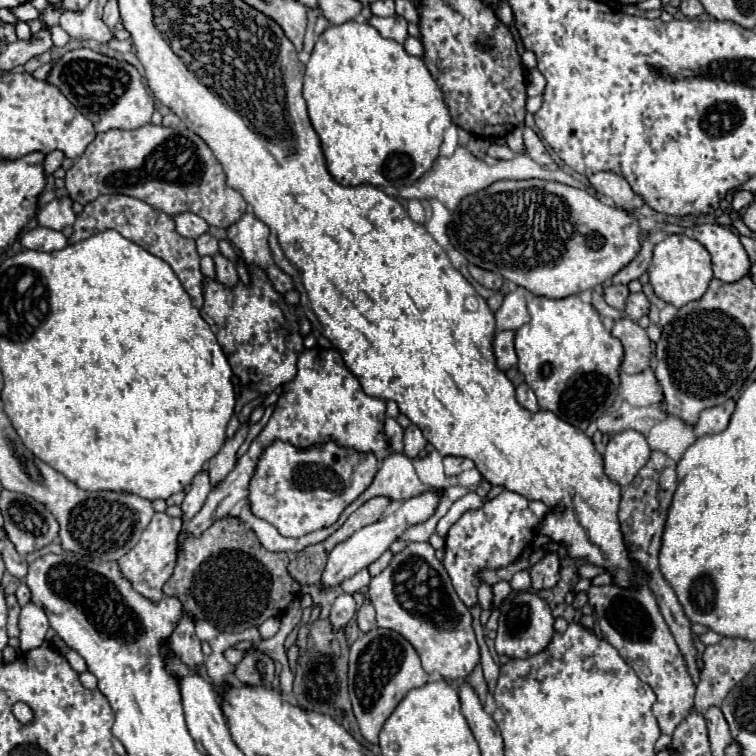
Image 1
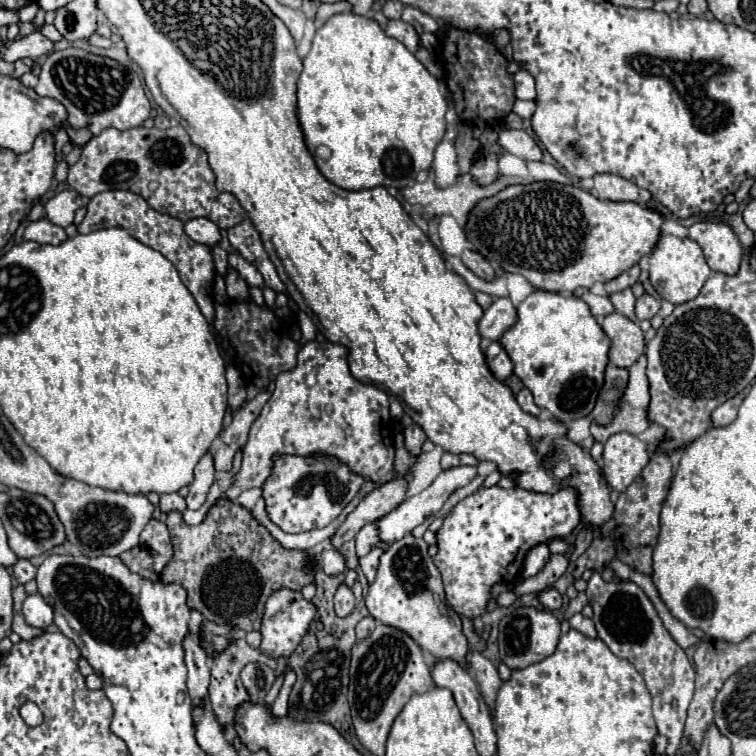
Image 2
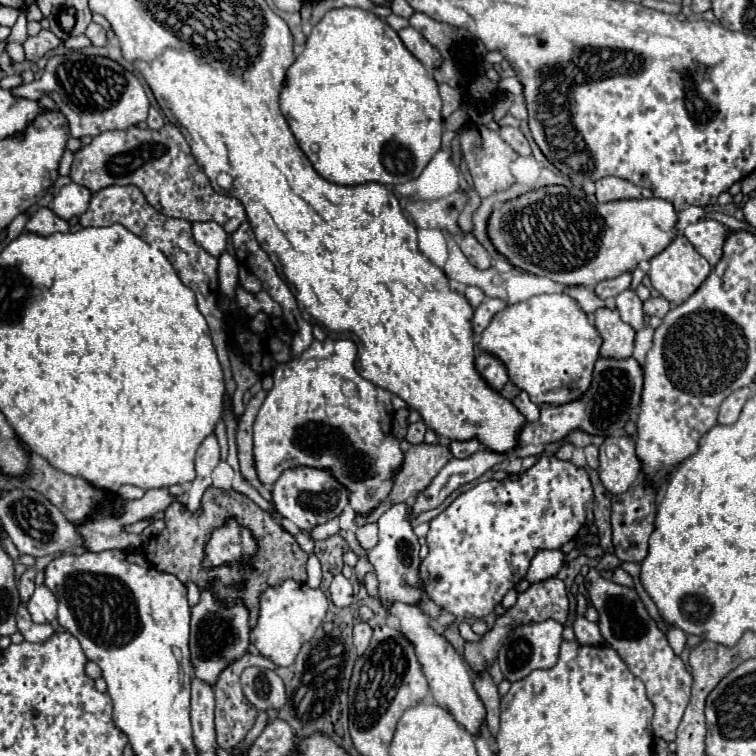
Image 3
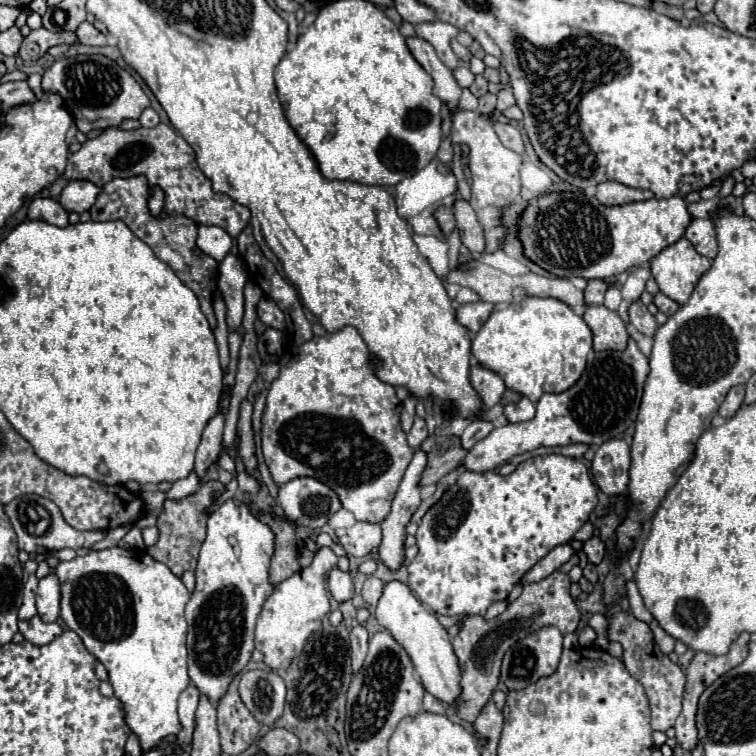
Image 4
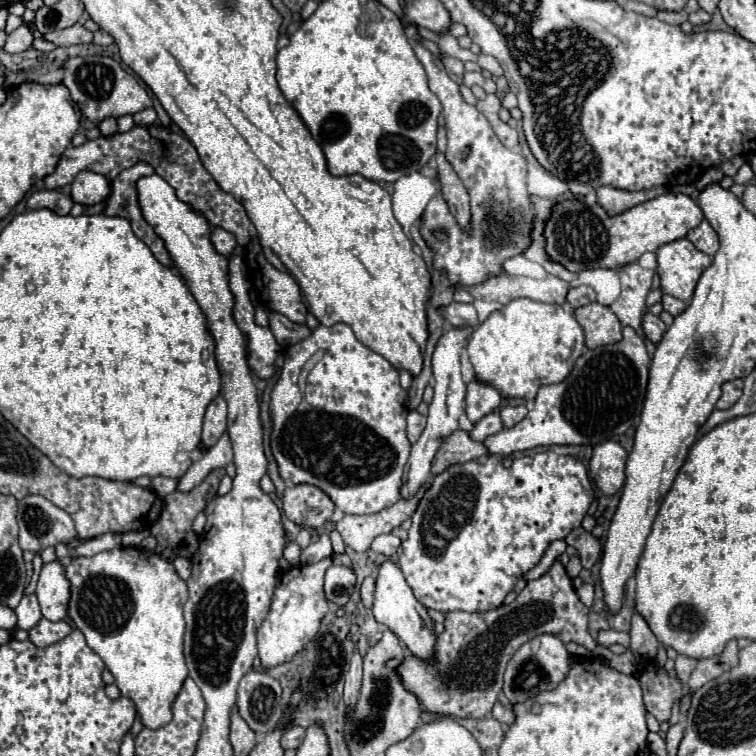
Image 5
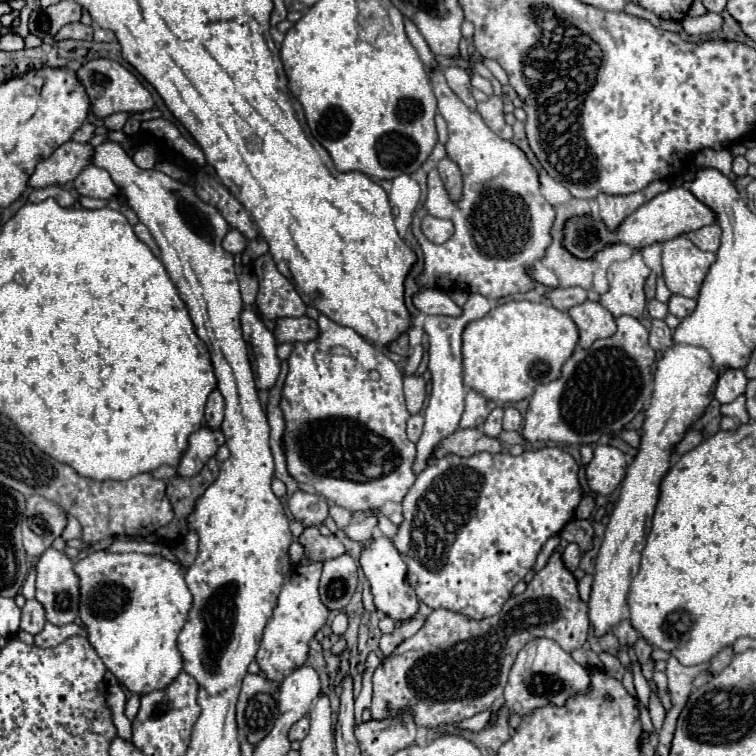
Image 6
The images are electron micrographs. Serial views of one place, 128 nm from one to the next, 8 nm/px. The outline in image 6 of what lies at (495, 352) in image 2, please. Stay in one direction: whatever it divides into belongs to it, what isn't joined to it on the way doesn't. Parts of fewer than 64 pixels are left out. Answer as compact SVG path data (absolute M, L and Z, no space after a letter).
M468 390L460 428L480 428L480 424L484 424L486 416L488 416L488 412L492 412L492 408L496 408L496 404L492 400L484 398L476 390Z

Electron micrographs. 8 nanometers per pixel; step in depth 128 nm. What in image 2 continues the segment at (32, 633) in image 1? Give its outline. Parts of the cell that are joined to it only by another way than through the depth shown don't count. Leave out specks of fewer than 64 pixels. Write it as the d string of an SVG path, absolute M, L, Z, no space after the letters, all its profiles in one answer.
M40 594L28 596L24 600L22 614L24 614L24 620L34 628L46 630L52 624L52 606L48 602L44 602L44 598Z

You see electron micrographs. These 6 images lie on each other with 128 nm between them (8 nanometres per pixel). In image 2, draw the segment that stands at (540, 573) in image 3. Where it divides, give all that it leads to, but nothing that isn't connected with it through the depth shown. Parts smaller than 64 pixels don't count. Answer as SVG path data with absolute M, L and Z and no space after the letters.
M538 544L538 546L534 546L534 548L526 554L522 576L524 576L524 578L530 578L530 576L538 574L540 568L546 564L548 556L550 556L550 550L548 550L546 544Z

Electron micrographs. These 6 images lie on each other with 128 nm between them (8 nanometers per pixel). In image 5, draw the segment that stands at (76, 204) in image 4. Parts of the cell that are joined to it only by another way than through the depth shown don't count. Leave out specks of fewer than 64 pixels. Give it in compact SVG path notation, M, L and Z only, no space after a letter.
M80 172L72 182L70 196L82 206L94 206L110 194L110 182L96 172Z

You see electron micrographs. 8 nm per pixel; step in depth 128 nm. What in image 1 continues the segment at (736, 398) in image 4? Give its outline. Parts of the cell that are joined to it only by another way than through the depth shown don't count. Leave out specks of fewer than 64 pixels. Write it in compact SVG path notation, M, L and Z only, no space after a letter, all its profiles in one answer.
M726 400L720 406L712 406L712 408L702 410L700 418L698 418L696 426L694 426L696 438L706 436L706 434L722 432L728 426L728 422L730 422L732 412L734 412L734 400Z

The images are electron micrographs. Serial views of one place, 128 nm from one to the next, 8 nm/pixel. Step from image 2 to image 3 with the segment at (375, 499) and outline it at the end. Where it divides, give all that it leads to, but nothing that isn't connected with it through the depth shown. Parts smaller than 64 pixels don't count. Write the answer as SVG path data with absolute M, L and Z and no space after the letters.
M408 408L398 410L398 412L394 414L394 436L400 440L400 448L402 448L402 452L404 452L404 460L402 460L400 468L394 472L394 486L392 486L388 498L386 498L382 504L378 504L368 516L362 516L362 514L356 516L356 526L364 526L364 524L370 524L370 522L378 522L378 518L380 518L390 506L394 506L394 504L398 504L398 502L410 502L418 492L422 492L422 490L432 482L432 478L444 468L444 464L452 460L452 454L448 452L448 446L442 446L442 444L432 444L432 446L430 446L430 444L418 444L418 446L412 446L412 444L408 444L408 442L406 442L406 428L408 428L406 416L408 416Z

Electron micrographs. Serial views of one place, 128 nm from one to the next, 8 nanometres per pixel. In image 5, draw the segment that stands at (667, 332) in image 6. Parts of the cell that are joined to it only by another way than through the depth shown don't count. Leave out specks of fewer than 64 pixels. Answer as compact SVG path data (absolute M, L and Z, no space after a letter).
M644 310L644 314L642 314L642 330L644 330L644 336L650 342L658 344L662 334L666 332L666 324L658 316L654 316L650 310Z

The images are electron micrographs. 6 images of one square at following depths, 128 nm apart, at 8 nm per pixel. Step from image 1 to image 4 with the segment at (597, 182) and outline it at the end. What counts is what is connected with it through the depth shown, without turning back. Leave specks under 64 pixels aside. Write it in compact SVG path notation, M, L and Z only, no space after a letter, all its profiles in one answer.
M602 182L598 184L596 198L606 204L606 206L616 206L616 204L628 204L628 202L638 202L654 197L649 190L630 188L620 182Z

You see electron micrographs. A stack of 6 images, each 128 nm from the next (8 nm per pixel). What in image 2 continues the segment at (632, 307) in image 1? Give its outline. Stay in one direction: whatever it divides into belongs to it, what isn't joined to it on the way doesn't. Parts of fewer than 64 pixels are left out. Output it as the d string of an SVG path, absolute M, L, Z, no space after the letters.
M642 294L636 300L636 320L652 318L654 314L658 314L658 310L660 310L660 302L654 300L650 294Z

